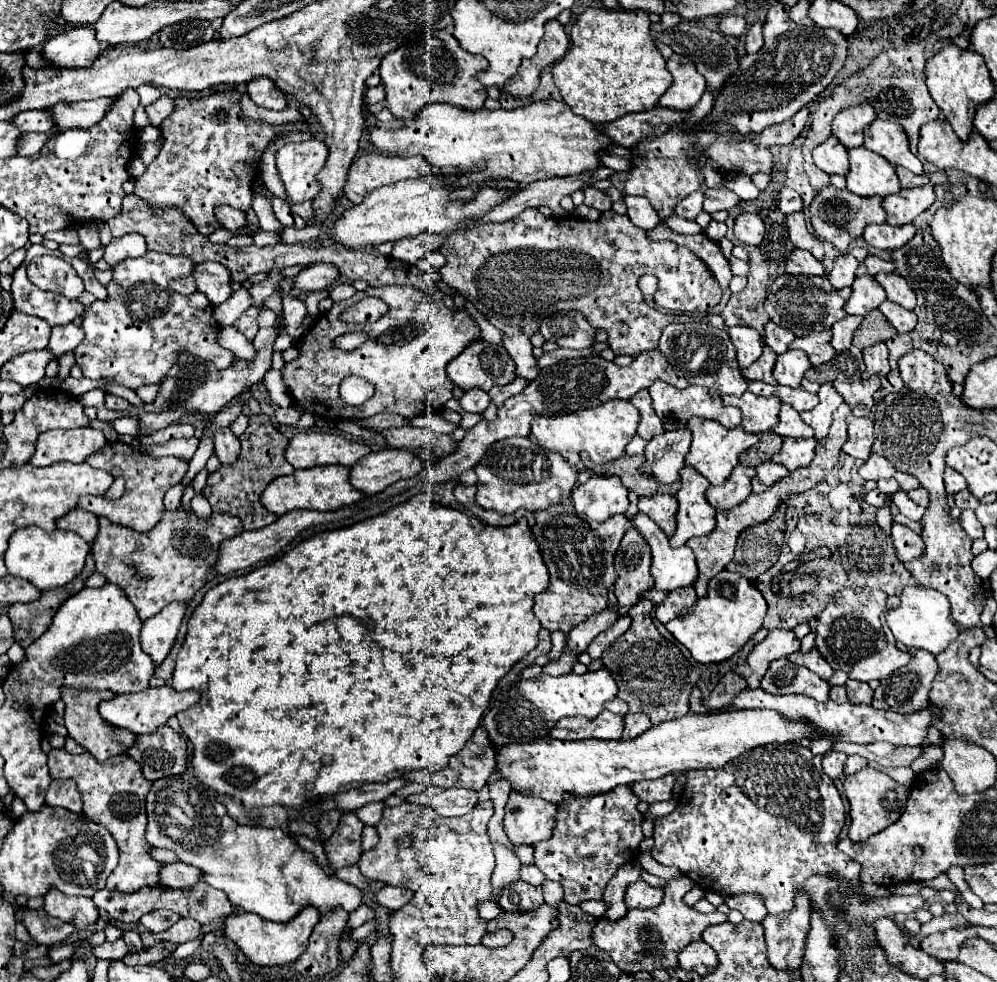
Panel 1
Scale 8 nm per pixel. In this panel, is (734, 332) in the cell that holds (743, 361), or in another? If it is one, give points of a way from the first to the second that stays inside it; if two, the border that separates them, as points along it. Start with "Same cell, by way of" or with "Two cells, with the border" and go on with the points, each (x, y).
Same cell, by way of (742, 358), (747, 341)

